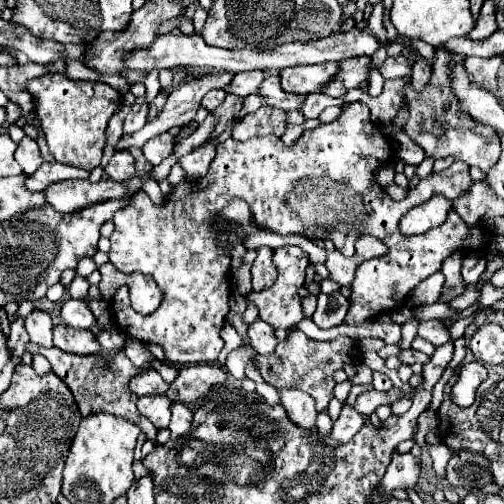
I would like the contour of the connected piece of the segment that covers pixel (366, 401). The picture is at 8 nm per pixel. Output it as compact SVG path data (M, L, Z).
M391 389L389 393L379 393L379 391L365 391L357 397L357 403L355 403L355 411L369 417L379 405L391 405L395 399L403 397L403 393L399 389Z

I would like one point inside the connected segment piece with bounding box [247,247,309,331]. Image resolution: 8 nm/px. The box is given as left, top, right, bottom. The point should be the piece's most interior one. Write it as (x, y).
(279, 306)

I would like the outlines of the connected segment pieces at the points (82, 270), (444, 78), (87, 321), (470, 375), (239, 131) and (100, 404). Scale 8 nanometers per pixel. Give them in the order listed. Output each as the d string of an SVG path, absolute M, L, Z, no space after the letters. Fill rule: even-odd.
M83 257L77 265L79 265L79 267L75 269L77 277L87 277L87 275L91 275L91 273L97 269L97 265L95 265L93 257Z
M443 50L437 51L433 65L433 75L431 75L431 79L429 79L429 83L425 85L423 91L415 91L411 87L411 77L403 77L403 79L395 79L395 81L385 81L383 93L375 99L368 97L368 93L361 89L350 89L339 98L329 97L322 93L311 93L306 97L300 111L306 119L312 119L317 118L326 107L362 101L369 105L371 117L379 125L379 123L393 121L395 115L399 113L399 109L403 107L403 103L407 103L409 119L405 121L403 131L413 139L415 145L419 145L425 151L425 157L441 159L441 157L451 155L455 159L465 161L469 167L479 167L483 173L487 173L489 167L493 167L493 163L497 163L497 159L501 155L501 145L499 145L499 139L497 139L497 133L495 133L493 127L473 121L459 107L459 101L451 91L451 69L449 69L448 63L452 57L453 54L451 53Z
M77 299L65 301L65 305L61 307L61 317L65 323L77 329L91 329L91 325L95 323L91 309L83 301L77 301Z
M469 363L463 365L459 371L457 383L451 387L451 401L457 407L471 407L475 401L475 391L477 387L487 379L487 369L481 363Z
M263 105L255 113L245 115L233 127L231 139L235 139L235 141L247 141L251 137L261 137L261 135L269 135L269 133L281 137L283 131L285 131L285 125L287 125L285 123L285 111Z
M29 343L27 351L31 353L41 353L45 355L49 361L51 361L51 369L61 377L65 379L65 383L69 385L73 397L75 397L75 403L79 407L79 413L81 417L87 417L91 413L97 413L97 411L107 411L107 413L113 413L113 415L119 415L119 417L125 417L133 423L139 421L139 411L135 407L137 403L137 395L131 393L129 389L129 381L131 377L139 375L141 369L137 369L123 351L99 351L99 353L93 353L93 355L85 355L85 357L77 357L77 355L69 355L69 353L63 353L63 351L57 351L55 347L51 349L43 349L43 347L37 347L33 343Z

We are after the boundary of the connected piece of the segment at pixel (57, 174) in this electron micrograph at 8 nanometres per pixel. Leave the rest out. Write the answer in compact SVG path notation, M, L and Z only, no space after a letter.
M43 163L33 175L29 175L29 179L25 181L25 187L29 191L43 191L49 183L57 183L63 179L87 179L89 173L85 171L77 171L77 167L63 165L63 163Z

